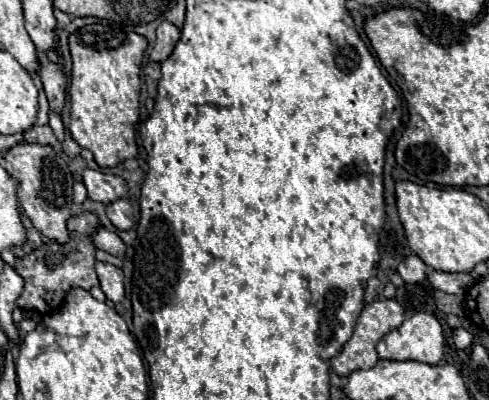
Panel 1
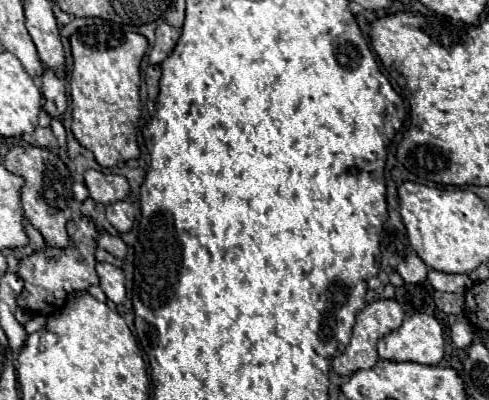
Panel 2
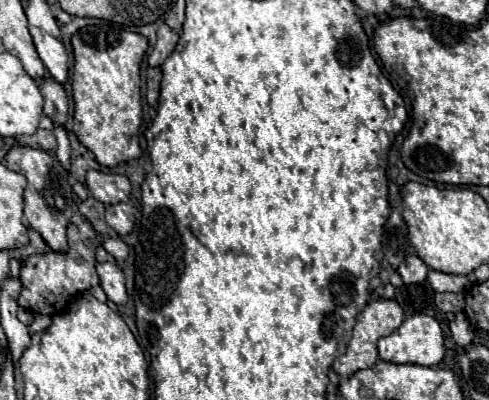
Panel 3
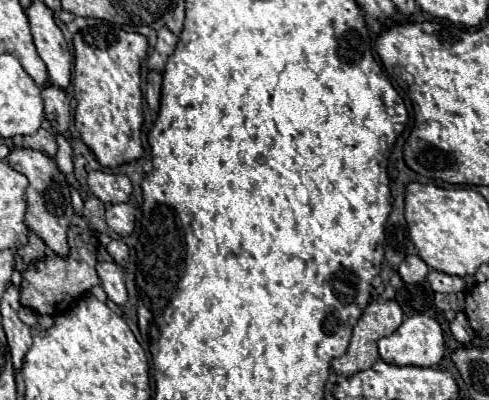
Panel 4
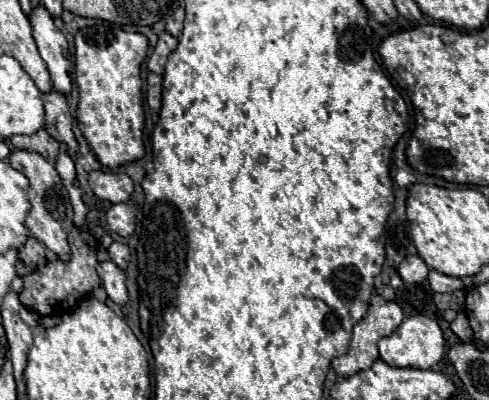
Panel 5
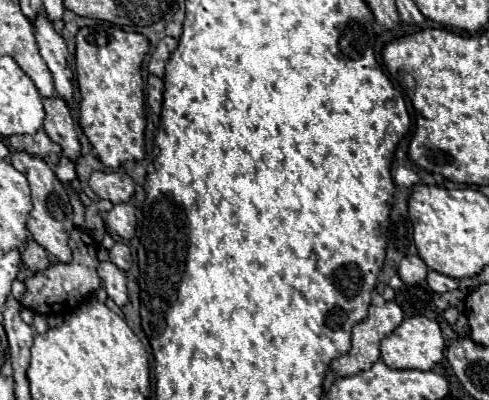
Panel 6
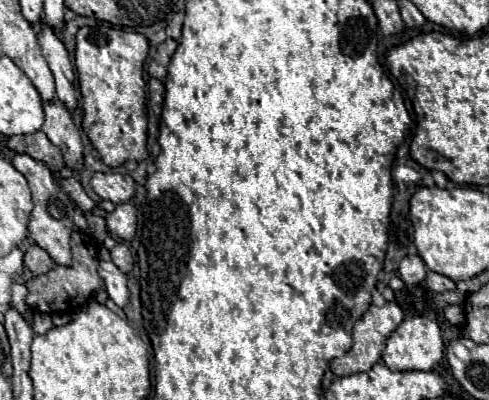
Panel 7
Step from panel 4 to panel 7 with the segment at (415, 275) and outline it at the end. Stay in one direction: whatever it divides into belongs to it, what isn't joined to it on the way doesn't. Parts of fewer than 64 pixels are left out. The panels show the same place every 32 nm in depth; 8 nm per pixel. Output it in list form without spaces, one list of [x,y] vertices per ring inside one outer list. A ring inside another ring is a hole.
[[[406,256],[402,258],[398,272],[404,284],[420,284],[426,278],[426,264],[420,256]]]

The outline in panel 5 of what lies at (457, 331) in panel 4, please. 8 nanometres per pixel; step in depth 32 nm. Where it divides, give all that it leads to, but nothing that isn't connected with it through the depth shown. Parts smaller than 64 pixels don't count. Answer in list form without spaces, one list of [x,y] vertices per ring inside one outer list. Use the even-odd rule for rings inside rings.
[[[460,312],[460,314],[456,316],[456,320],[450,324],[450,328],[452,328],[452,332],[460,338],[460,342],[472,340],[472,328],[470,328],[468,318],[464,316],[464,312]]]

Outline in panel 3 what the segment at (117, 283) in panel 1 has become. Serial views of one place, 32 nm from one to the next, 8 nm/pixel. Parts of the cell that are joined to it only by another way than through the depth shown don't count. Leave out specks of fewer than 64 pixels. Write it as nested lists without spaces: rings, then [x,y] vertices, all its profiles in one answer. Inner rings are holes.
[[[102,262],[96,264],[96,272],[100,276],[100,286],[106,292],[108,300],[114,304],[124,304],[126,302],[126,288],[124,288],[124,272],[120,266]]]

